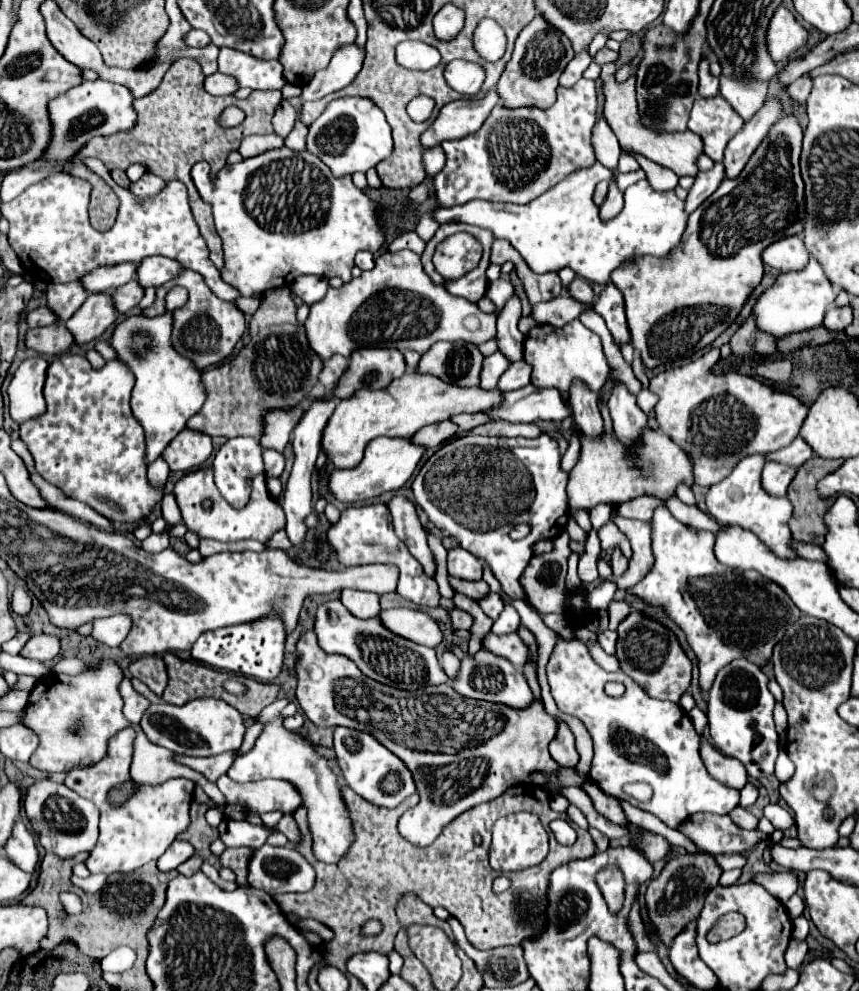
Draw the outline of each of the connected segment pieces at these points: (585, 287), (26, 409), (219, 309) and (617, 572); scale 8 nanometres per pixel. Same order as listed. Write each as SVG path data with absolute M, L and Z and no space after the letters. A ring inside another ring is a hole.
M575 277L567 287L565 287L565 293L573 299L579 299L581 303L591 303L593 301L593 289L591 285L585 281L585 279L579 279Z
M41 355L25 359L9 383L9 413L19 425L45 411L43 383L49 363Z
M185 269L181 275L177 275L175 279L171 279L171 283L165 283L157 289L157 299L151 307L147 307L143 311L143 315L163 315L165 311L165 295L173 289L173 287L185 287L189 291L189 299L183 307L173 311L173 319L175 319L175 331L173 331L173 343L175 349L179 349L183 355L191 357L199 367L207 369L207 367L215 367L219 363L223 363L231 353L235 343L241 339L243 331L245 331L245 317L243 313L237 309L235 303L227 303L223 299L219 299L203 281L203 277L199 277L199 273Z
M615 549L613 559L611 559L611 567L613 567L613 575L615 577L621 577L621 575L625 575L625 571L629 567L629 559L623 557L623 553L619 549Z

